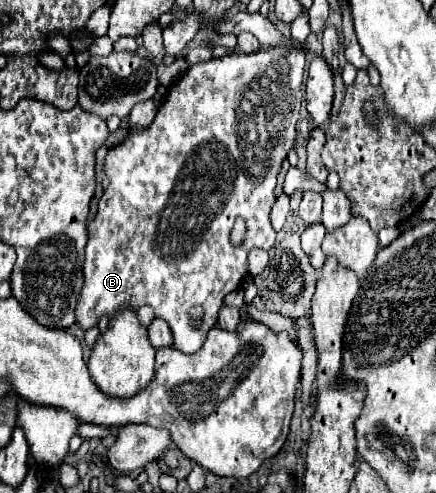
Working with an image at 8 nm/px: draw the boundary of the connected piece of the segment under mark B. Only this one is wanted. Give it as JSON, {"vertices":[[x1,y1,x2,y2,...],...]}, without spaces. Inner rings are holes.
{"vertices":[[289,42,285,46,259,48,257,52,251,52,251,54,243,54,243,52,235,50,229,56,213,58,209,62,195,64,169,88,163,104,157,110,155,120,145,130,131,132,121,144,107,150,105,162,107,162,109,186,105,188,105,192,99,200,99,210,97,210,95,220,89,224,89,242,87,242,87,250,85,250,85,268,83,268,85,284,83,284,83,292,79,298,79,308,77,308,77,324,83,330,89,330,91,326,95,326,99,316,113,316,115,312,119,312,127,304,131,308,151,306,155,310,155,316,167,320,167,324,171,326,173,336,175,336,175,348,179,348,183,352,197,352,203,346,209,330,217,324,217,312,223,306,223,298,229,292,237,290,247,276,249,250,251,248,271,250,275,244,277,234,269,222,269,212,271,212,271,206,275,202,275,184,277,184,277,174,281,170,281,164,287,158,287,154,295,148,297,122,299,122,299,110,301,110,301,100,303,100,301,84,303,84,303,72,305,72,305,54,307,54,305,44],[239,216,247,224,247,234,245,234,245,242,241,246,233,246,229,236,231,236,231,228,235,224,235,218,239,218],[197,304,203,306,205,320,199,328,193,328,189,324,189,310]]}

